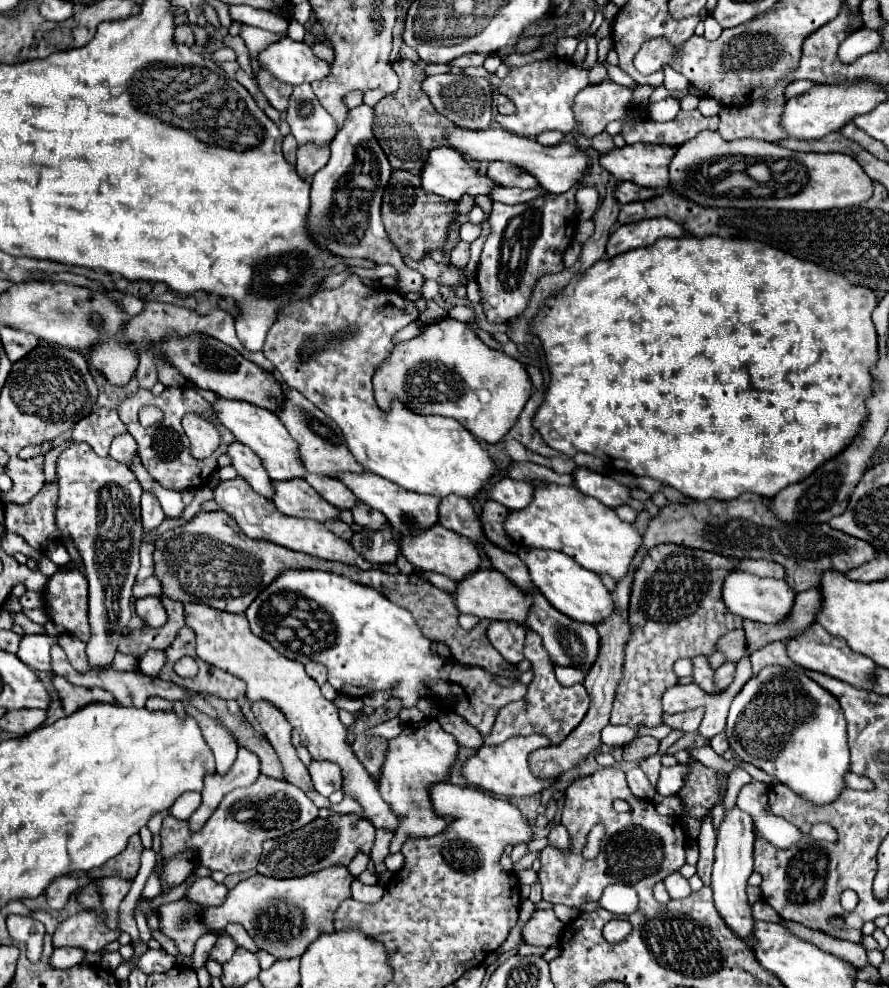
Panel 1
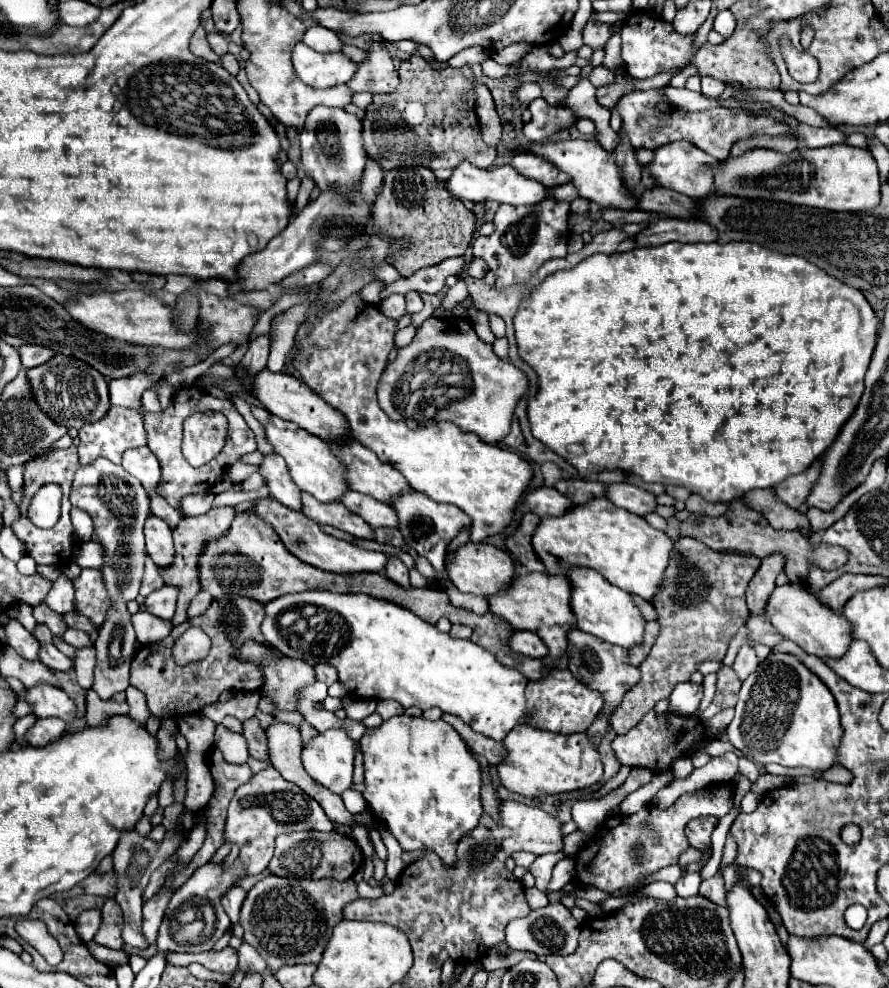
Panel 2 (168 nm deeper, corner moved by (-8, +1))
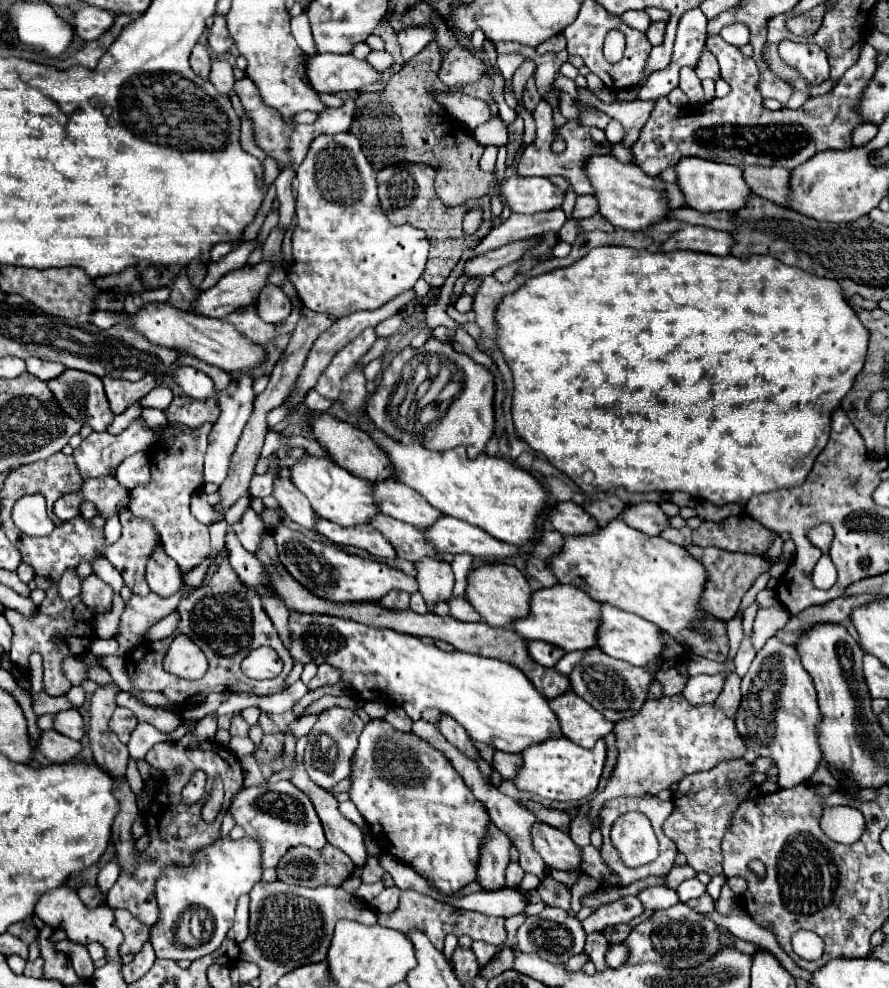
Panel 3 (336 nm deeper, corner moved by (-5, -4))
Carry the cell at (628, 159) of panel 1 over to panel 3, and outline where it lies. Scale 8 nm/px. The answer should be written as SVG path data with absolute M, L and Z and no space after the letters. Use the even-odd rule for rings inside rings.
M685 156L675 164L675 174L677 174L677 184L685 196L687 206L701 210L701 212L717 212L717 210L735 210L743 206L743 200L749 196L749 186L745 184L741 176L741 168L695 158L695 156Z

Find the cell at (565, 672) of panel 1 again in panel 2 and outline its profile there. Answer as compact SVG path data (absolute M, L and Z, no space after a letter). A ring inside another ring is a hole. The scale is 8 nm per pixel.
M530 573L526 577L516 577L514 585L490 599L490 611L506 619L512 629L526 629L540 635L540 639L548 645L550 657L558 659L568 647L568 633L578 629L572 607L570 607L572 583L562 575L548 575L548 573Z

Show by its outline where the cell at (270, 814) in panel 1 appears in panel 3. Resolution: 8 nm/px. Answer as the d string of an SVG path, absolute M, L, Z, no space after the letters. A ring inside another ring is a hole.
M287 780L279 782L265 782L261 786L249 786L235 794L229 806L231 816L235 818L235 824L245 830L245 836L253 838L261 846L261 868L275 868L281 856L299 844L311 846L311 848L323 848L327 844L321 820L311 804L311 800L295 788Z

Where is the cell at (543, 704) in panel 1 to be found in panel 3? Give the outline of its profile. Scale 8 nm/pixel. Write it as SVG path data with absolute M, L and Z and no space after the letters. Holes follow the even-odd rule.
M571 690L563 696L551 698L549 708L557 714L563 736L583 748L593 748L593 744L613 732L615 726Z

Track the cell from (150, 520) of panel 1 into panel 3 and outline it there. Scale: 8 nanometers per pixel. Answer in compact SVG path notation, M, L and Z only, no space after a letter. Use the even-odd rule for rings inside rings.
M161 546L153 550L147 562L147 582L151 592L159 596L171 596L181 586L181 568L171 556L165 554Z

